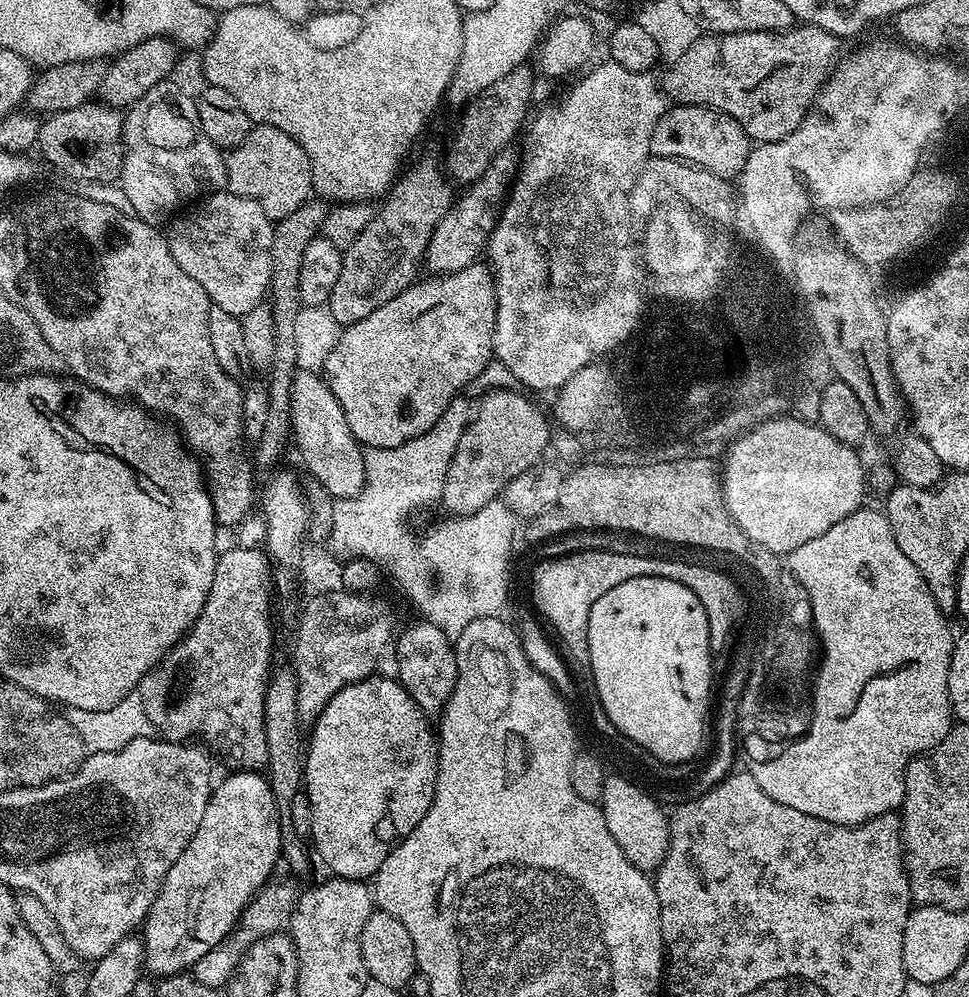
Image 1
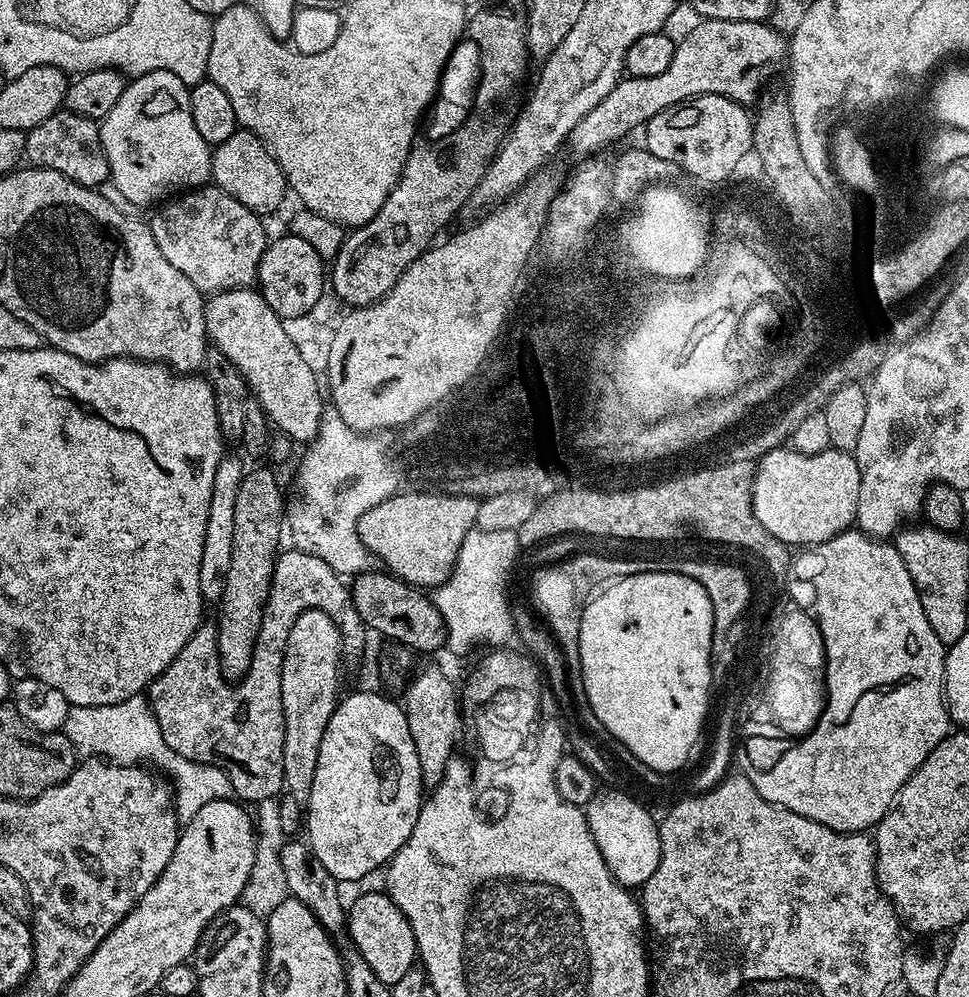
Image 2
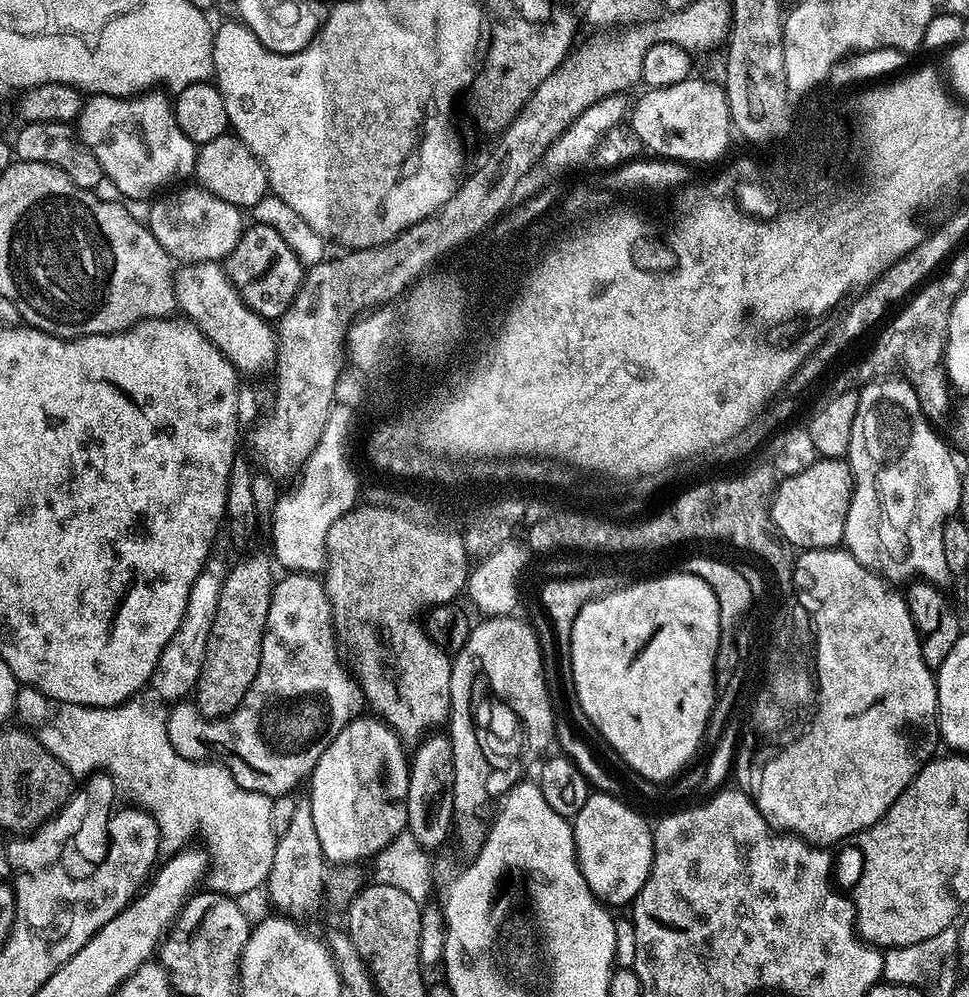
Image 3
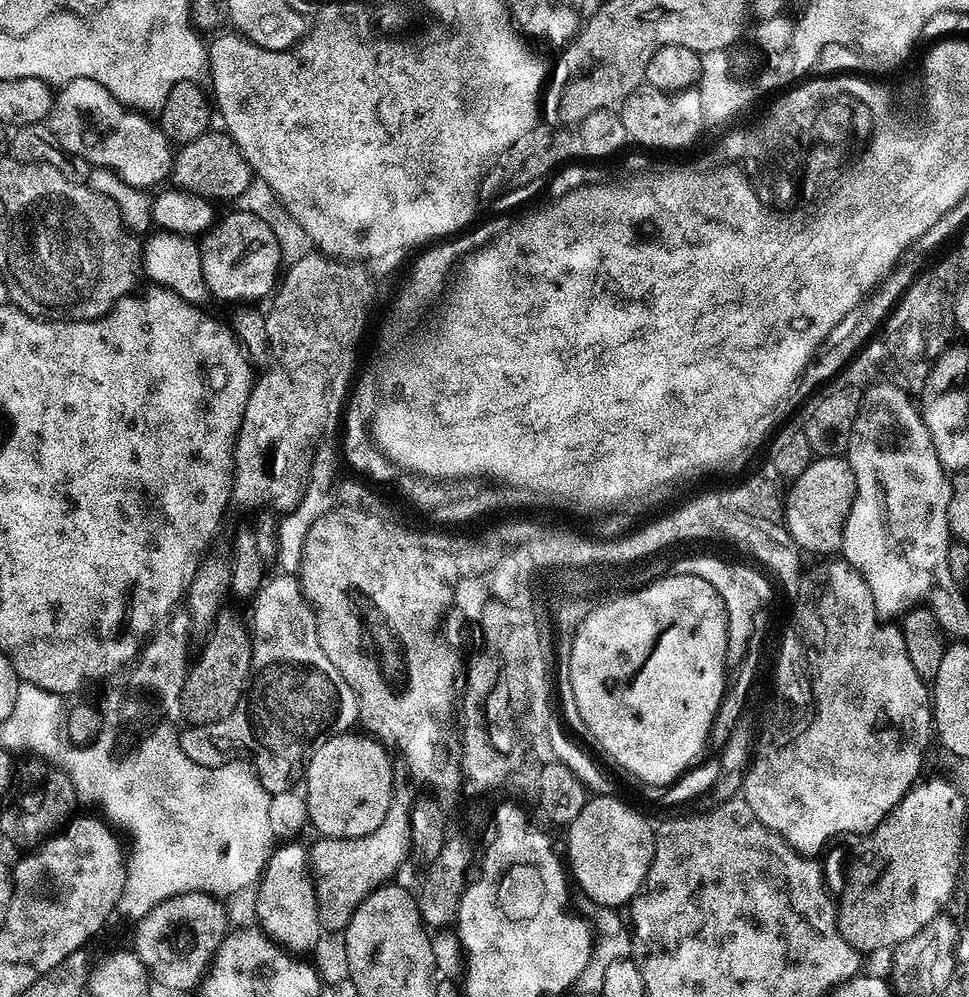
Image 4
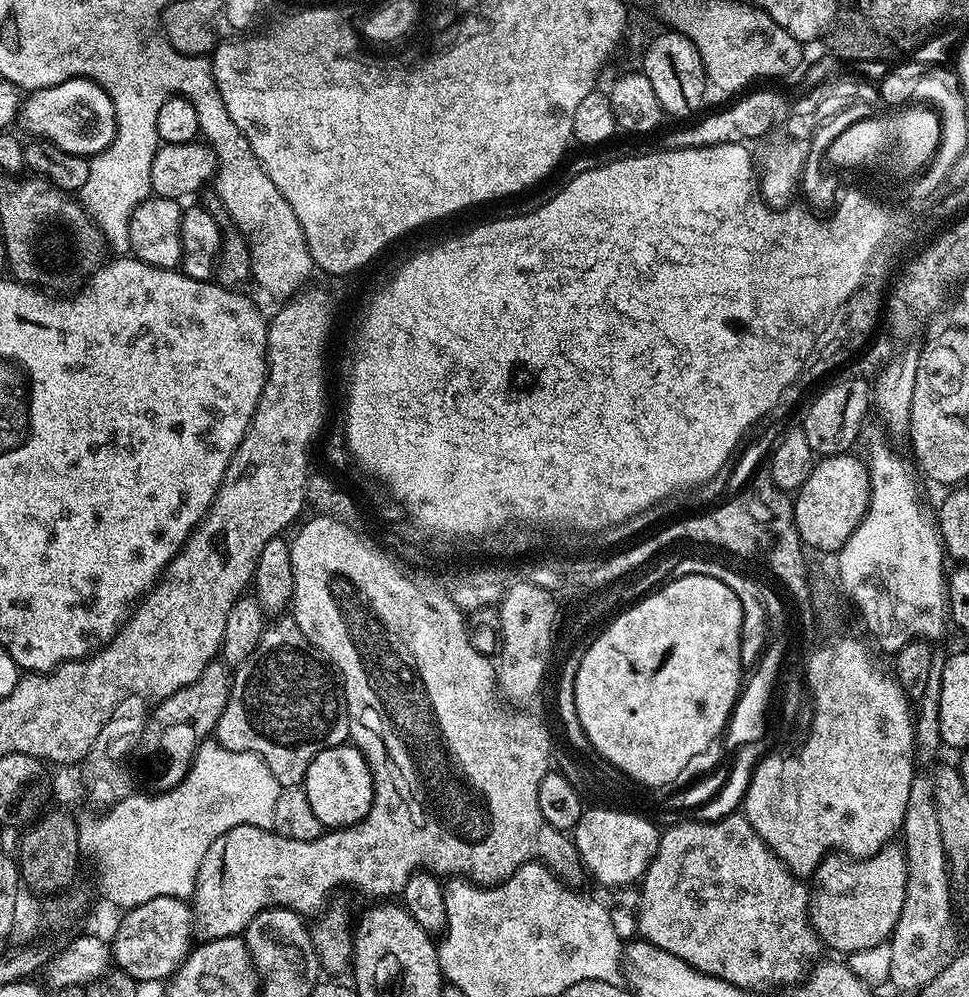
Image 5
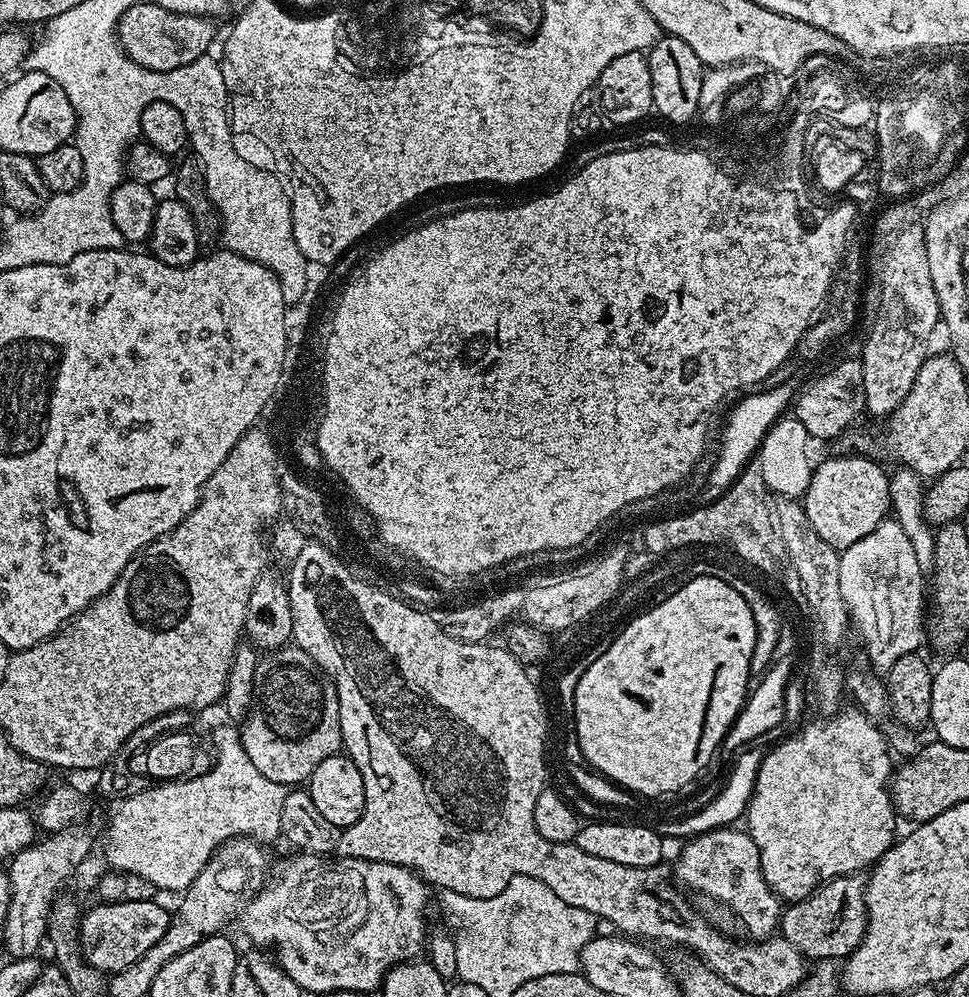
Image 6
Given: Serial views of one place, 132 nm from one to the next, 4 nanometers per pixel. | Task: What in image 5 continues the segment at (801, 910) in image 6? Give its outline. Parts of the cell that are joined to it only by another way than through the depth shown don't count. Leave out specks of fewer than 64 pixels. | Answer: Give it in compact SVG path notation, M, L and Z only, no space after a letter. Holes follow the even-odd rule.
M885 846L873 856L863 858L845 858L840 854L829 854L816 867L814 881L808 898L808 922L816 933L816 939L821 945L833 948L833 953L849 954L867 947L878 946L892 935L894 926L902 914L904 887L908 877L908 864L904 853L899 847Z

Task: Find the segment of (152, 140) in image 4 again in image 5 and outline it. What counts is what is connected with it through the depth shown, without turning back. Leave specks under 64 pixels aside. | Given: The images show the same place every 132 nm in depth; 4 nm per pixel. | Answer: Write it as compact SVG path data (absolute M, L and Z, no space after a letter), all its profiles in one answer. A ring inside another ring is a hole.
M83 78L67 80L61 84L54 85L53 88L37 88L29 91L23 97L20 105L18 124L21 124L29 132L29 137L51 140L53 144L57 144L59 148L66 150L70 154L78 154L89 158L104 152L106 146L110 146L116 138L114 102L110 102L110 98L106 94L106 90L102 90L102 86L98 86L92 80Z

